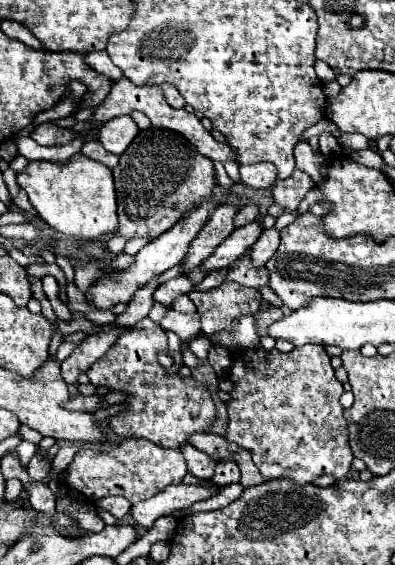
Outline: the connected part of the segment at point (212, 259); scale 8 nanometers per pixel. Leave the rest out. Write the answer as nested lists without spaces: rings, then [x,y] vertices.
[[[252,221],[248,223],[246,227],[240,227],[240,229],[234,229],[228,239],[224,239],[210,257],[206,257],[200,265],[202,271],[218,271],[218,269],[224,269],[228,265],[232,265],[238,257],[242,257],[242,253],[252,247],[256,243],[256,239],[260,237],[262,233],[262,227],[260,227],[260,221]]]

